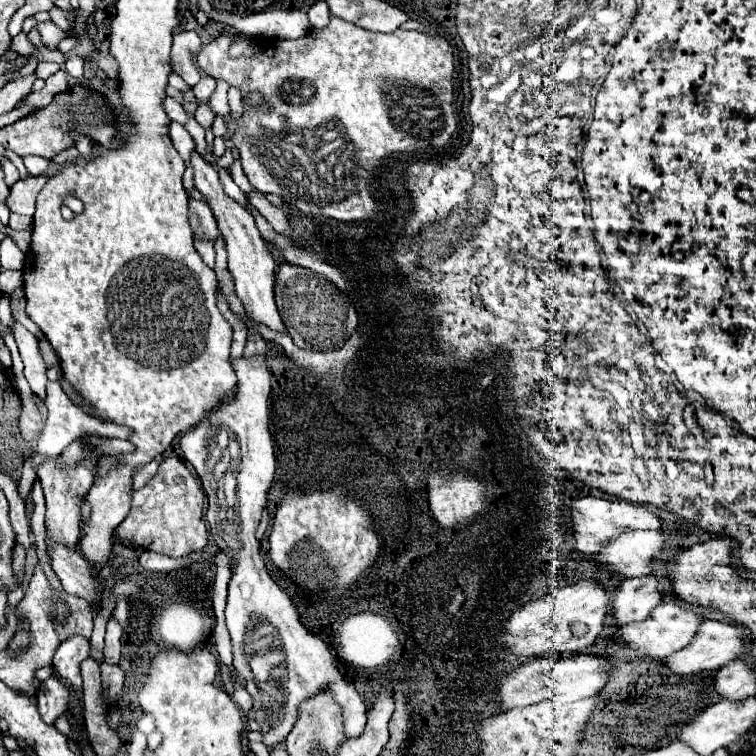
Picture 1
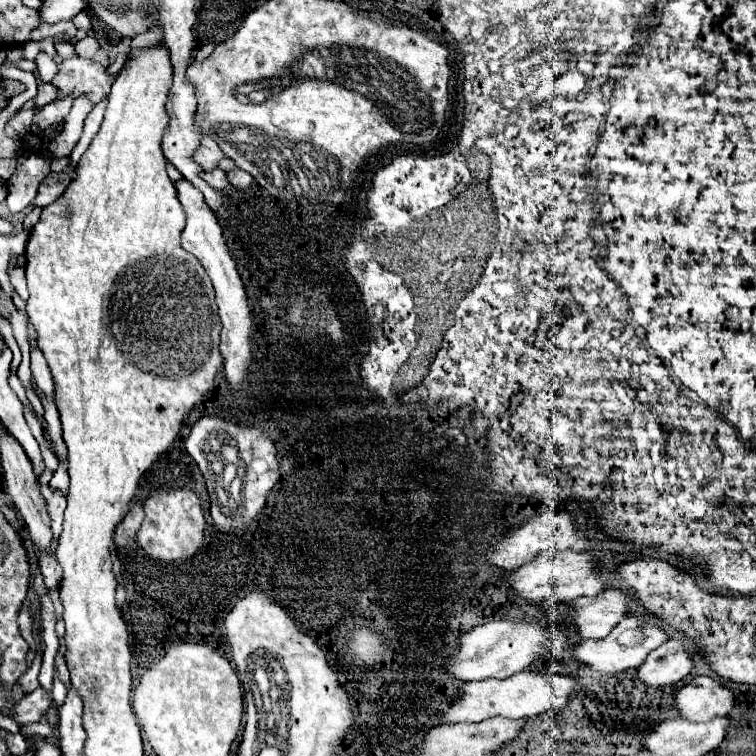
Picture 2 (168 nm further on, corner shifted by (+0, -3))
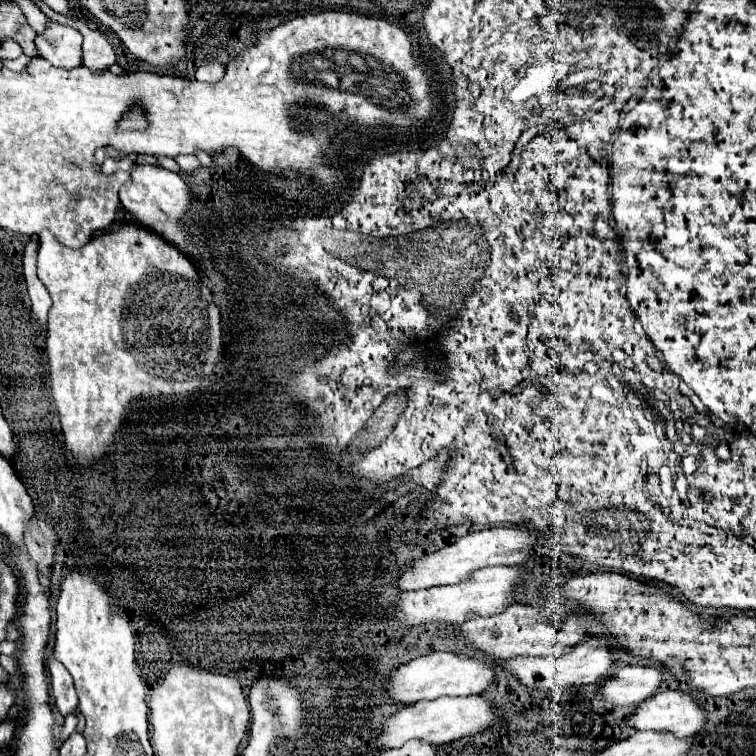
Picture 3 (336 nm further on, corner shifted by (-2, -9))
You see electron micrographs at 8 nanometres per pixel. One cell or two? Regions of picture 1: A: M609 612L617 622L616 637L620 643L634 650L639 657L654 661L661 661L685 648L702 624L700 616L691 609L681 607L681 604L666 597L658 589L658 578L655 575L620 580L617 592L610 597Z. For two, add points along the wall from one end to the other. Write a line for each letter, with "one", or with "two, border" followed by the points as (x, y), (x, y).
A: two, border (665, 596), (642, 619), (617, 626)

